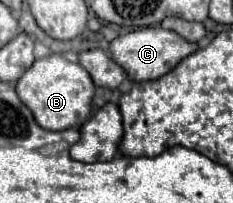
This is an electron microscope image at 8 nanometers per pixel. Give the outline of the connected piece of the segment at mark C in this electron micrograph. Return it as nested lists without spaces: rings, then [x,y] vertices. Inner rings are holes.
[[[149,26],[149,28],[125,32],[123,36],[117,36],[115,40],[111,40],[109,44],[111,58],[125,70],[127,78],[133,82],[147,82],[167,74],[167,70],[173,70],[187,54],[195,52],[197,48],[199,48],[197,44],[183,40],[179,34],[165,30],[161,26]]]

